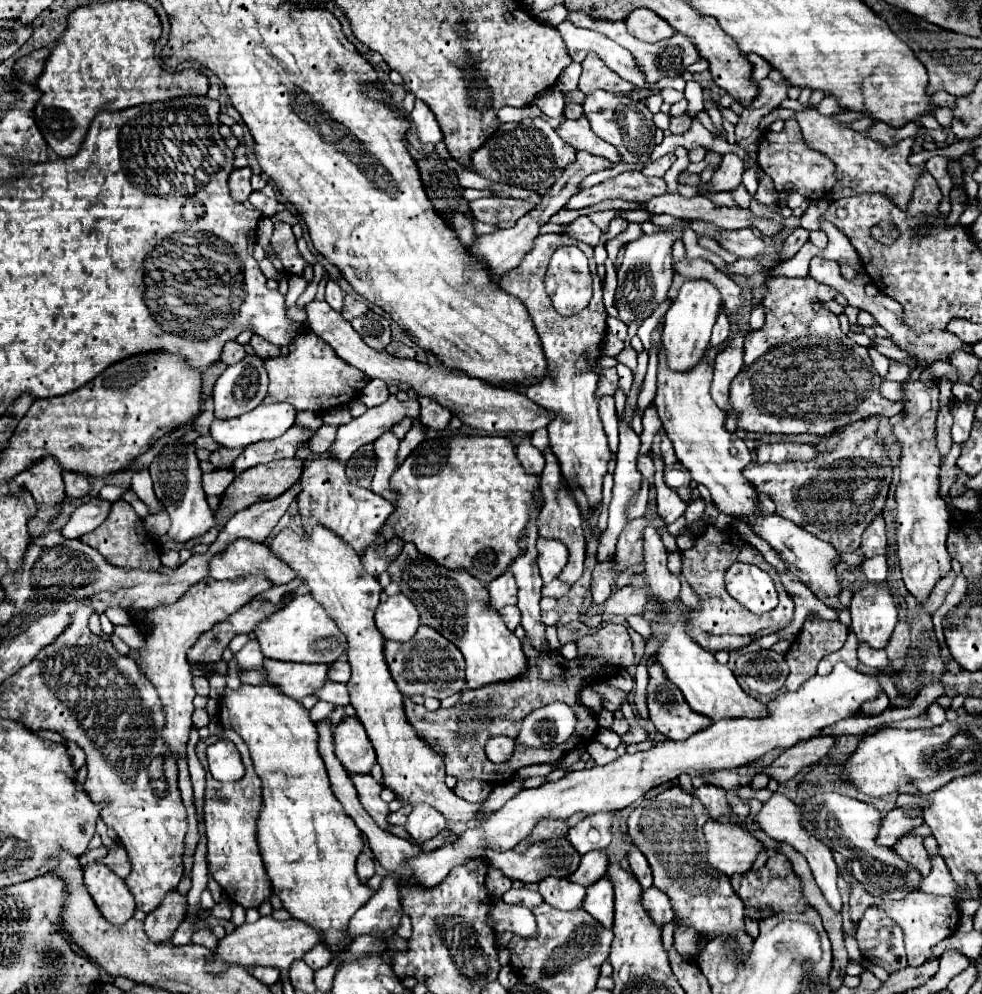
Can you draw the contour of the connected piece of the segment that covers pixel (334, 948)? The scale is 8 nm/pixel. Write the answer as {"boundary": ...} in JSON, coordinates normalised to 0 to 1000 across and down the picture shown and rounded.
{"boundary":[[[247,688],[243,694],[231,692],[223,710],[225,730],[239,734],[249,744],[256,757],[258,773],[268,787],[268,815],[262,829],[262,845],[278,897],[286,903],[288,913],[298,924],[311,928],[323,936],[323,940],[327,940],[327,948],[341,962],[359,948],[359,944],[353,940],[355,926],[364,913],[372,911],[380,895],[370,889],[362,877],[362,865],[370,855],[370,839],[351,819],[347,807],[337,795],[331,767],[323,755],[323,732],[315,724],[315,716],[302,704],[288,700],[280,690],[274,688]]]}

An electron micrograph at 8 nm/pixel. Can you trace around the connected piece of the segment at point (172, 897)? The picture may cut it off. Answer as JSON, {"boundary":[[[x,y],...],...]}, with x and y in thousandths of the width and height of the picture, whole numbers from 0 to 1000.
{"boundary":[[[172,897],[164,911],[150,920],[148,924],[148,940],[154,948],[172,948],[182,930],[188,926],[188,901],[182,897]]]}

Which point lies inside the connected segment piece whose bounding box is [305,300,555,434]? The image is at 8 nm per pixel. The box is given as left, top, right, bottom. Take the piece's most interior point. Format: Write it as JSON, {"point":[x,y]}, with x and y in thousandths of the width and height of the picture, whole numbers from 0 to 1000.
{"point":[490,408]}

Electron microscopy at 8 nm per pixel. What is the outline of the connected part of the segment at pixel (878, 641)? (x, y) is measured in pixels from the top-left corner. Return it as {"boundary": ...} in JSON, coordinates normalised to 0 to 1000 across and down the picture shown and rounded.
{"boundary":[[[871,584],[865,588],[867,592],[875,592],[867,602],[867,622],[869,636],[873,638],[877,648],[883,648],[891,654],[901,652],[913,628],[913,612],[905,598],[903,590],[879,588]]]}

